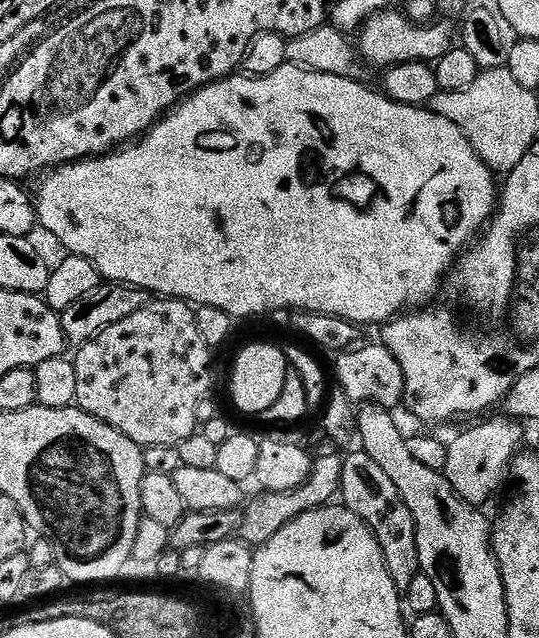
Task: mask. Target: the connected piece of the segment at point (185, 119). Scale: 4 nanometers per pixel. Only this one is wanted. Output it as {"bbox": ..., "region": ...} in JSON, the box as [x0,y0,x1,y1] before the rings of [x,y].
{"bbox":[36,64,500,324],"region":[[[287,64],[276,68],[276,72],[265,74],[259,78],[253,77],[245,72],[235,72],[228,78],[222,78],[219,82],[213,82],[203,88],[196,90],[188,98],[183,98],[169,114],[158,119],[145,134],[129,144],[109,153],[99,154],[96,158],[83,158],[80,162],[68,162],[64,166],[51,169],[49,173],[41,179],[42,187],[36,190],[36,209],[38,212],[38,225],[43,226],[52,236],[56,236],[59,247],[70,254],[80,256],[84,260],[94,263],[99,275],[106,282],[121,282],[124,286],[135,286],[141,290],[149,290],[151,295],[162,298],[176,298],[180,302],[189,302],[195,307],[207,306],[208,308],[220,308],[220,312],[228,312],[228,316],[235,320],[241,318],[254,318],[257,314],[266,314],[269,310],[286,310],[285,312],[305,312],[308,314],[331,314],[340,316],[349,322],[367,324],[366,322],[378,322],[385,324],[409,311],[411,308],[422,308],[435,301],[440,287],[450,269],[454,265],[459,254],[467,249],[475,241],[476,235],[489,223],[500,197],[499,187],[494,187],[496,175],[489,170],[480,160],[480,156],[472,148],[472,144],[452,124],[452,120],[444,120],[436,112],[420,106],[405,106],[399,102],[393,102],[386,97],[385,93],[377,89],[369,90],[366,86],[361,86],[350,76],[336,76],[335,74],[325,74],[315,70],[305,70],[302,66]]]}

